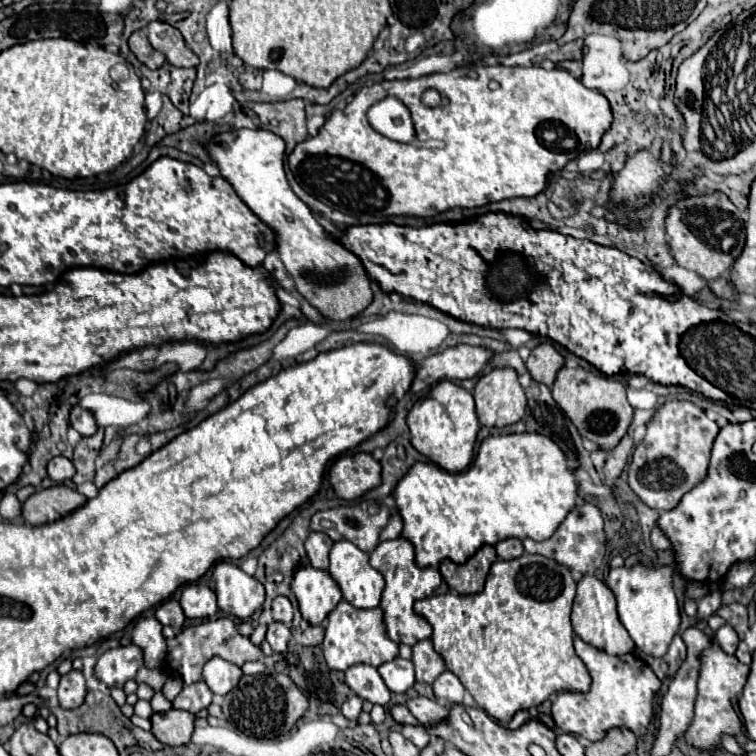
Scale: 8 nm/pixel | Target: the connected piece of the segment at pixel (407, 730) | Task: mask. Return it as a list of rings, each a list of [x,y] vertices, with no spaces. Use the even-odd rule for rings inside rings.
[[[404,725],[402,735],[410,739],[418,749],[424,749],[430,743],[430,733],[422,725]]]

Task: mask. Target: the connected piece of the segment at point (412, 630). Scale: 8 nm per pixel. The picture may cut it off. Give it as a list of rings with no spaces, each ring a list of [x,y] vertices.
[[[398,537],[392,541],[380,541],[378,547],[370,553],[370,563],[386,579],[380,607],[384,609],[384,623],[386,623],[388,637],[396,643],[406,643],[406,645],[414,645],[422,639],[428,639],[432,635],[432,627],[430,623],[426,623],[422,615],[414,611],[414,601],[430,597],[438,589],[438,585],[442,583],[440,571],[436,567],[418,567],[414,545],[406,537]]]

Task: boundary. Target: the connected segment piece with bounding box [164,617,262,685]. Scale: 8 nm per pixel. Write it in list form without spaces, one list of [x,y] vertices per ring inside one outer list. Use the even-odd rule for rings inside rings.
[[[216,619],[216,621],[204,621],[200,625],[192,625],[192,627],[186,627],[182,629],[174,639],[166,639],[166,665],[164,665],[164,671],[174,677],[182,677],[182,681],[186,685],[190,683],[196,683],[196,681],[202,681],[202,667],[208,659],[212,657],[222,657],[238,667],[242,667],[246,661],[258,661],[262,659],[262,651],[260,647],[252,645],[248,637],[242,637],[238,631],[236,631],[236,625],[230,621],[230,619]]]

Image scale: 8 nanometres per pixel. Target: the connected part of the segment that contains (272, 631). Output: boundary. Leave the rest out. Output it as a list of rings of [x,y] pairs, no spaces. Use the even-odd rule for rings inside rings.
[[[270,623],[268,631],[266,631],[266,641],[270,643],[270,647],[276,653],[284,653],[286,651],[286,643],[290,639],[290,629],[284,623]]]

